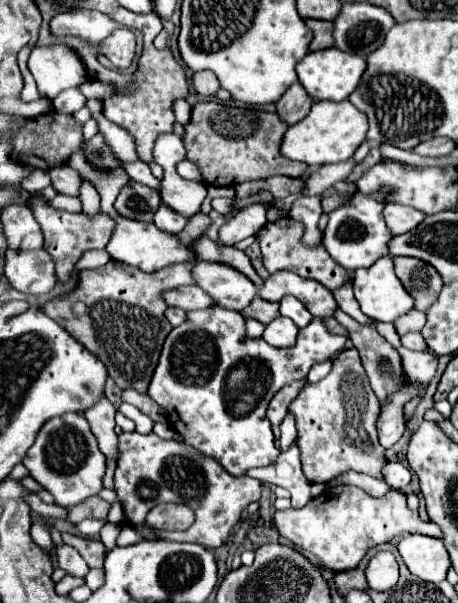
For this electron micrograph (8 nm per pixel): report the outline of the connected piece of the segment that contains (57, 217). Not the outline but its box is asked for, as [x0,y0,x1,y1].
[28,194,116,282]

